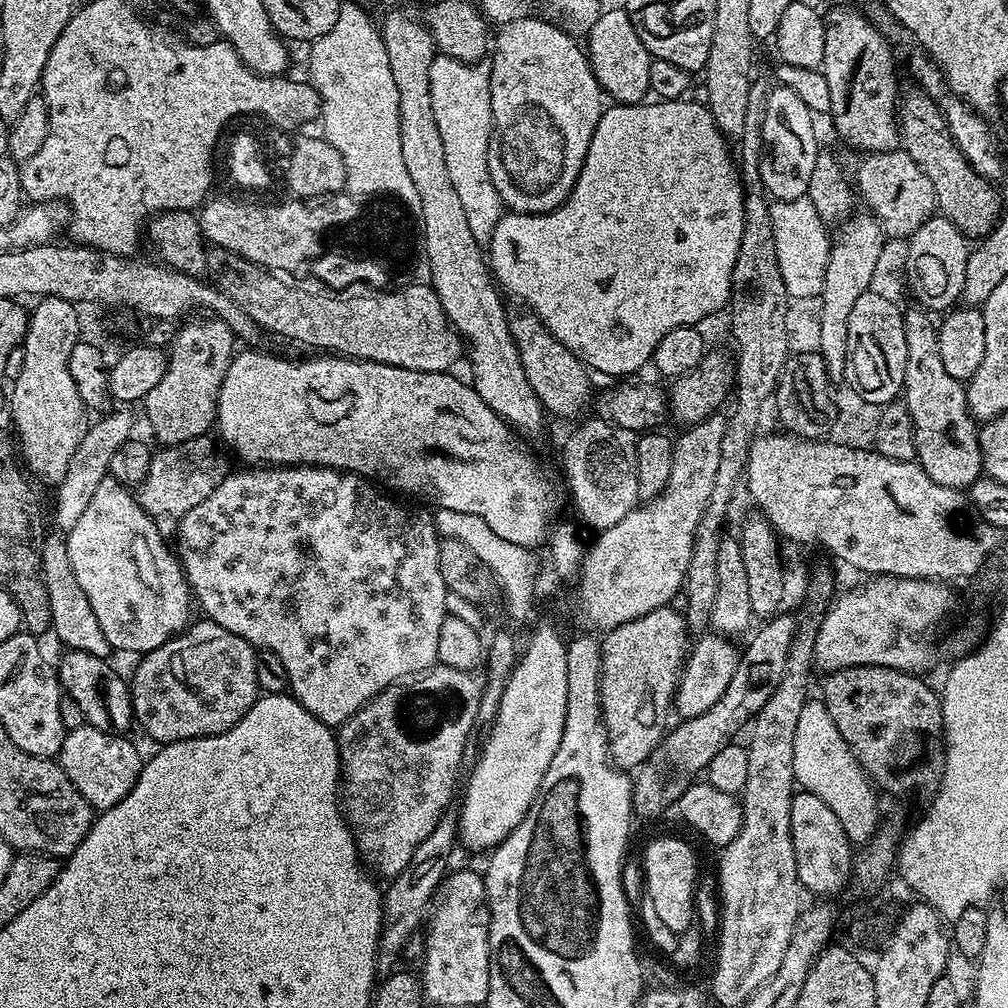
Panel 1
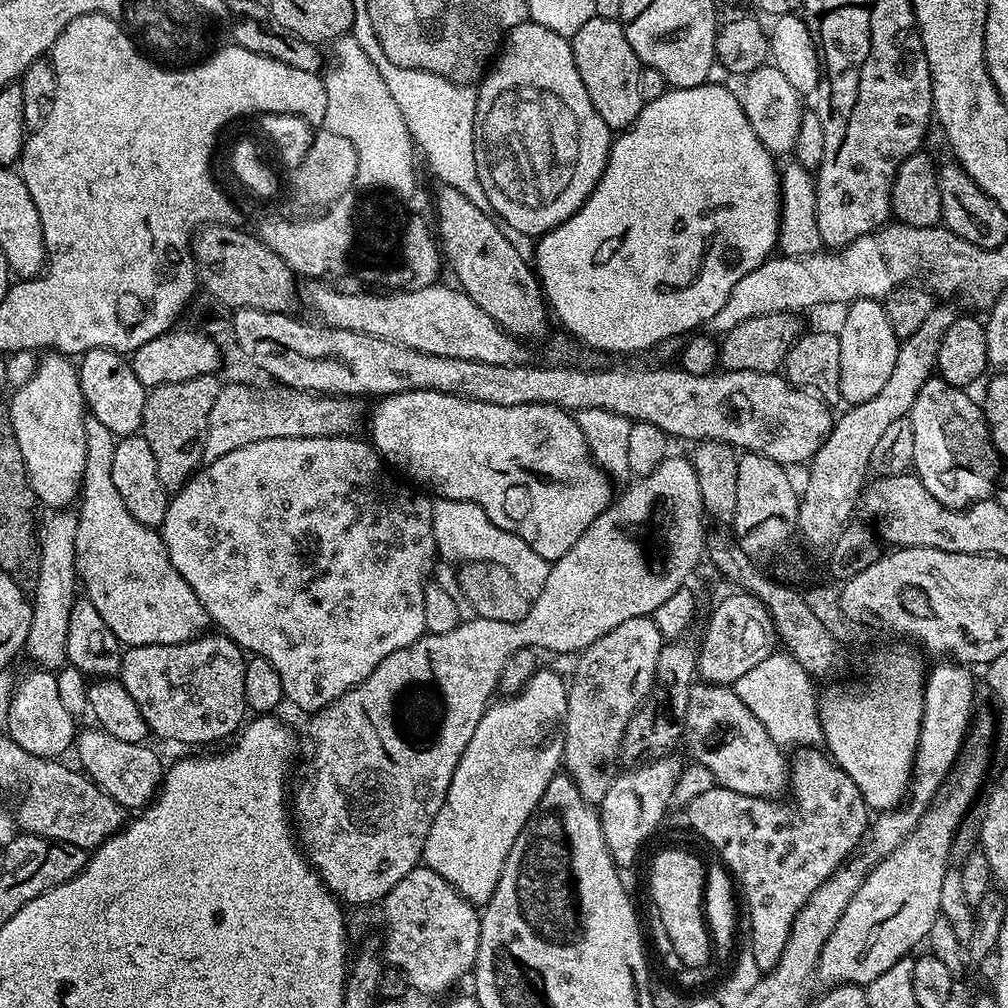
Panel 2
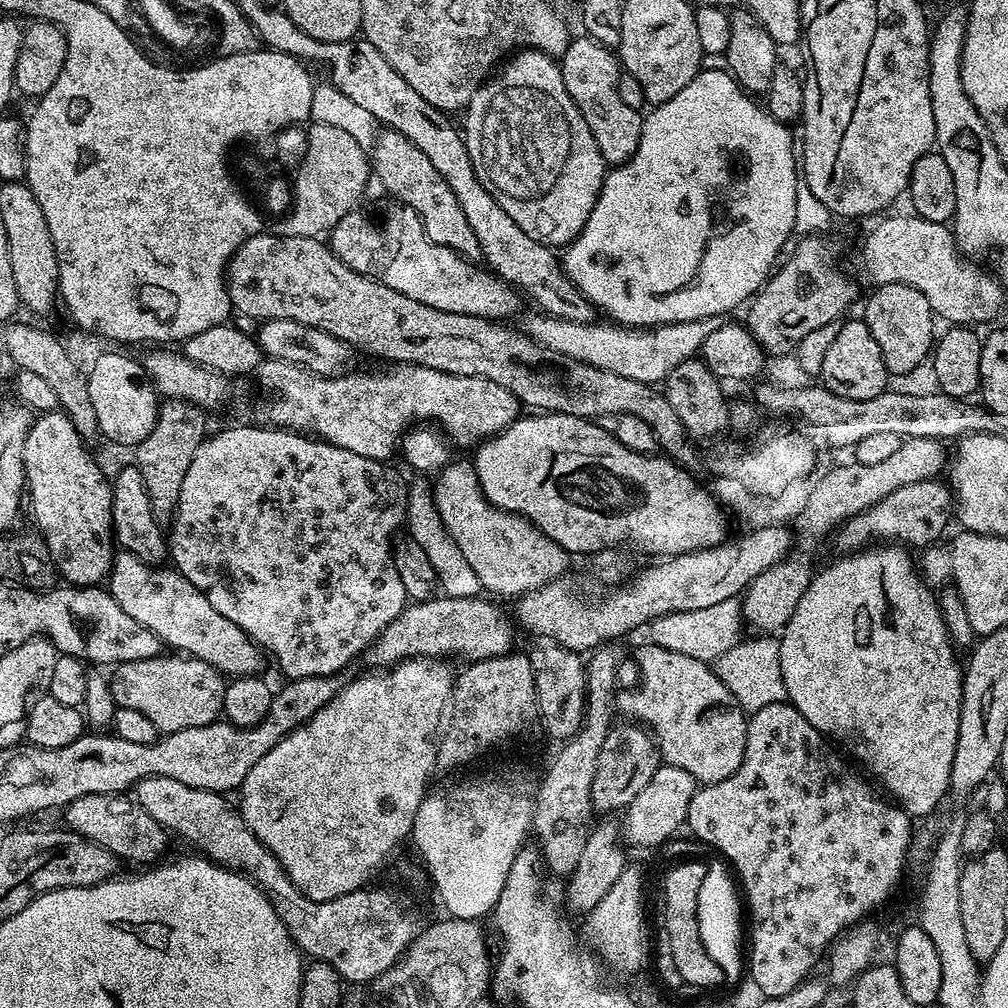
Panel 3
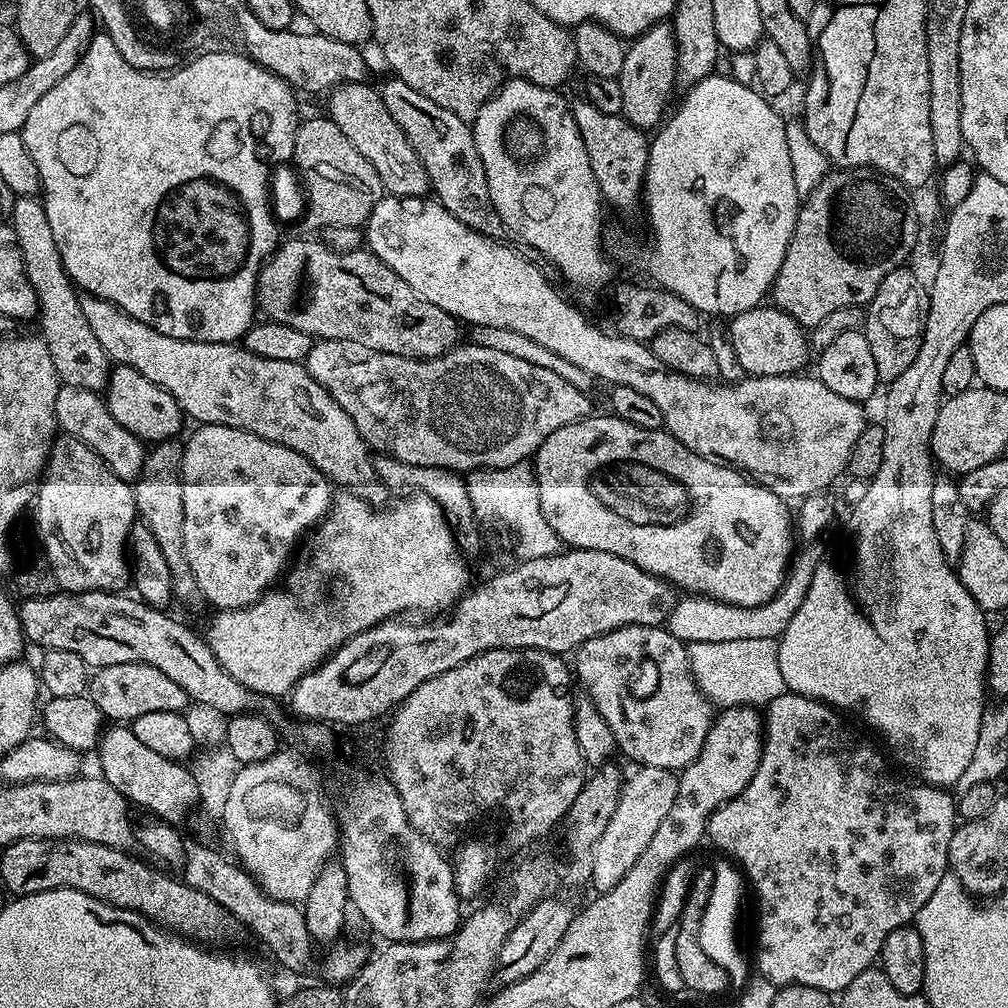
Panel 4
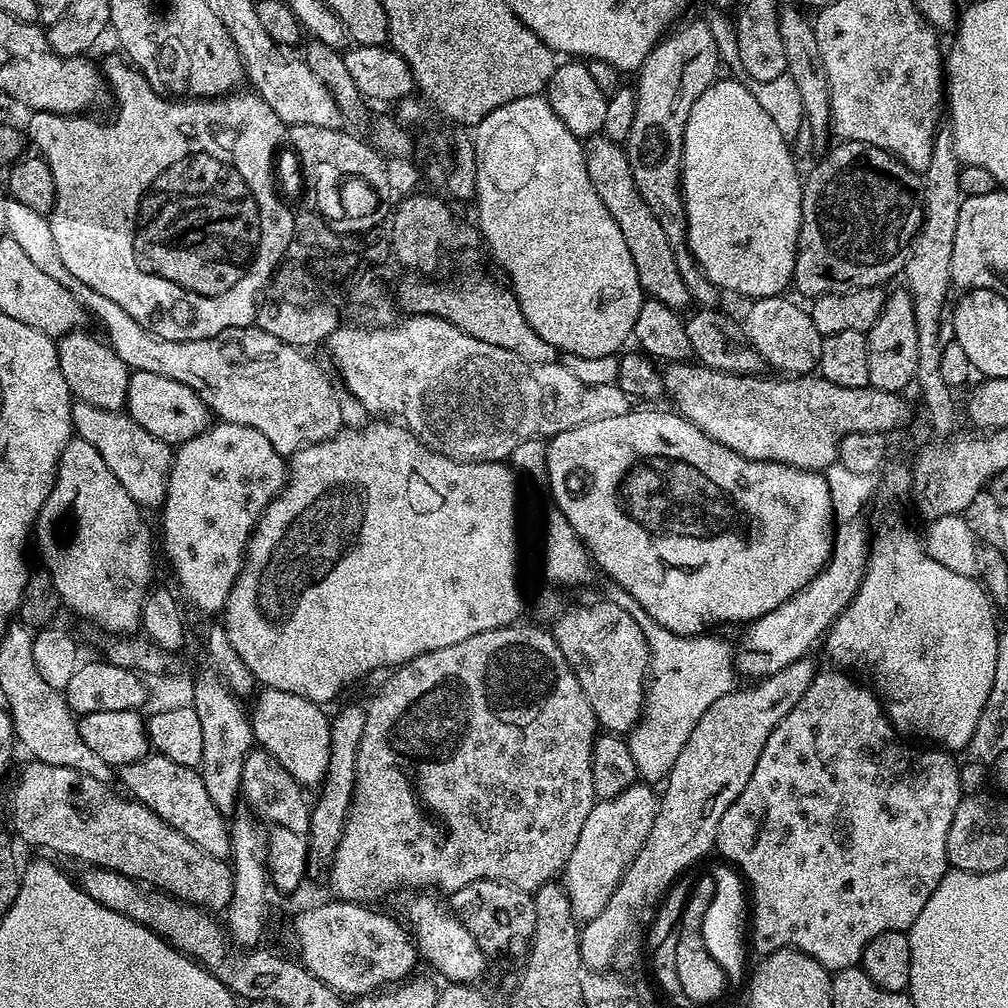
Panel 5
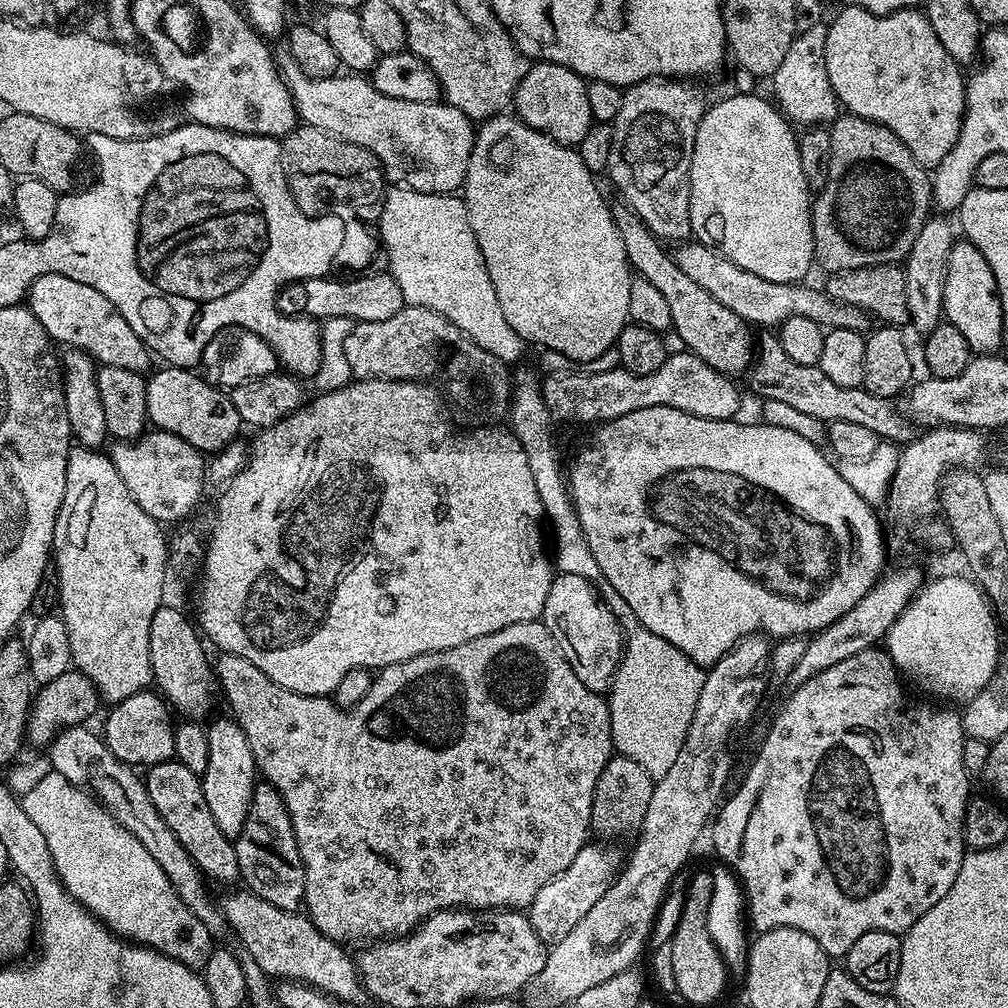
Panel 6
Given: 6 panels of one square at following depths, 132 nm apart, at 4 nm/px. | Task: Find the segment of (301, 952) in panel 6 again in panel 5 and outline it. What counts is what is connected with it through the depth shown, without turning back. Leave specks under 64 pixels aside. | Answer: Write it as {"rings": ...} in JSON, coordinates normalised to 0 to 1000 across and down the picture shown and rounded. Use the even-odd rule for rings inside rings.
{"rings":[[[28,756],[21,764],[20,775],[12,786],[12,817],[16,820],[17,827],[28,837],[41,837],[52,845],[84,853],[84,858],[108,861],[122,869],[130,869],[136,875],[166,885],[176,893],[195,897],[203,903],[225,902],[230,891],[230,862],[227,854],[212,851],[204,847],[204,843],[196,843],[188,831],[177,827],[177,823],[157,812],[153,804],[138,794],[124,792],[122,789],[114,790],[106,782],[102,775],[94,774],[72,762]]]}

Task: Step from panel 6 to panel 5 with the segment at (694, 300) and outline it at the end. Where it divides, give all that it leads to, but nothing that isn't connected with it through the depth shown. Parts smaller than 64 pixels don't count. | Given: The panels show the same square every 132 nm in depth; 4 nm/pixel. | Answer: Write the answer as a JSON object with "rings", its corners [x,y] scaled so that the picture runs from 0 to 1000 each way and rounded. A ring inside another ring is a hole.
{"rings":[[[592,133],[582,136],[579,156],[581,173],[585,173],[585,181],[589,181],[589,188],[593,188],[597,204],[605,208],[605,216],[609,216],[609,220],[613,220],[613,228],[617,228],[617,236],[625,248],[625,256],[629,256],[629,268],[633,268],[633,280],[640,291],[661,304],[679,308],[679,305],[688,301],[685,290],[677,280],[672,261],[669,260],[669,249],[665,246],[656,221],[638,199],[637,192],[630,184],[620,148],[598,133]]]}

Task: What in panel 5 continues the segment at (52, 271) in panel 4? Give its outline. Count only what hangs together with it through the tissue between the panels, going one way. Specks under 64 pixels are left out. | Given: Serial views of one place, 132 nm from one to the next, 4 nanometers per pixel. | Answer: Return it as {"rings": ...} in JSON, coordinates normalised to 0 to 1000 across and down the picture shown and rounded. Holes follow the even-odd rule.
{"rings":[[[76,327],[59,334],[56,342],[58,363],[62,363],[62,375],[65,375],[65,383],[76,398],[101,407],[118,409],[127,399],[129,366],[125,359],[121,359],[121,355],[117,355],[114,347],[96,333],[90,333],[87,327]]]}

